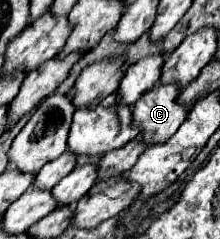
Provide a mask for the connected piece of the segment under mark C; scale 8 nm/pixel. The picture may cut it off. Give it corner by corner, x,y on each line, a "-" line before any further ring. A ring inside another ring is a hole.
157,82
133,106
133,124
141,126
141,136
149,146
165,142
187,118
189,108
177,102
179,94
179,84

